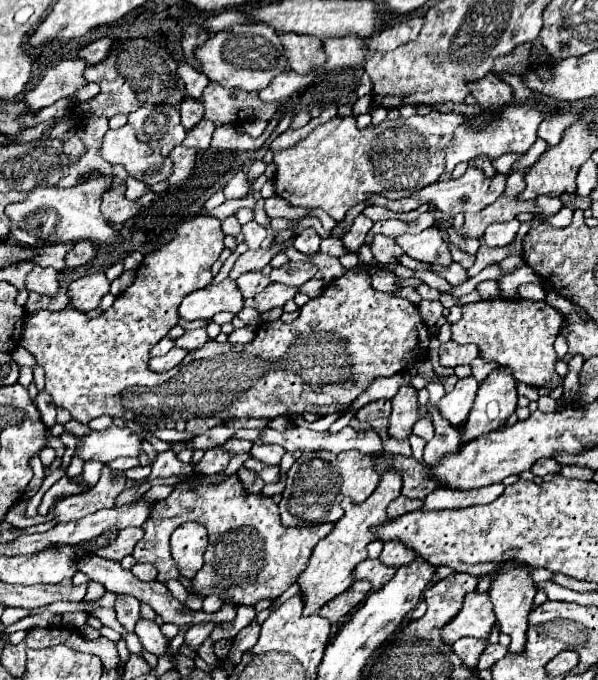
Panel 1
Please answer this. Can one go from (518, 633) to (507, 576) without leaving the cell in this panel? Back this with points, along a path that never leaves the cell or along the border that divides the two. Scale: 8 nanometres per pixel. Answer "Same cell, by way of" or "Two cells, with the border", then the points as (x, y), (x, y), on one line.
Same cell, by way of (519, 629)

